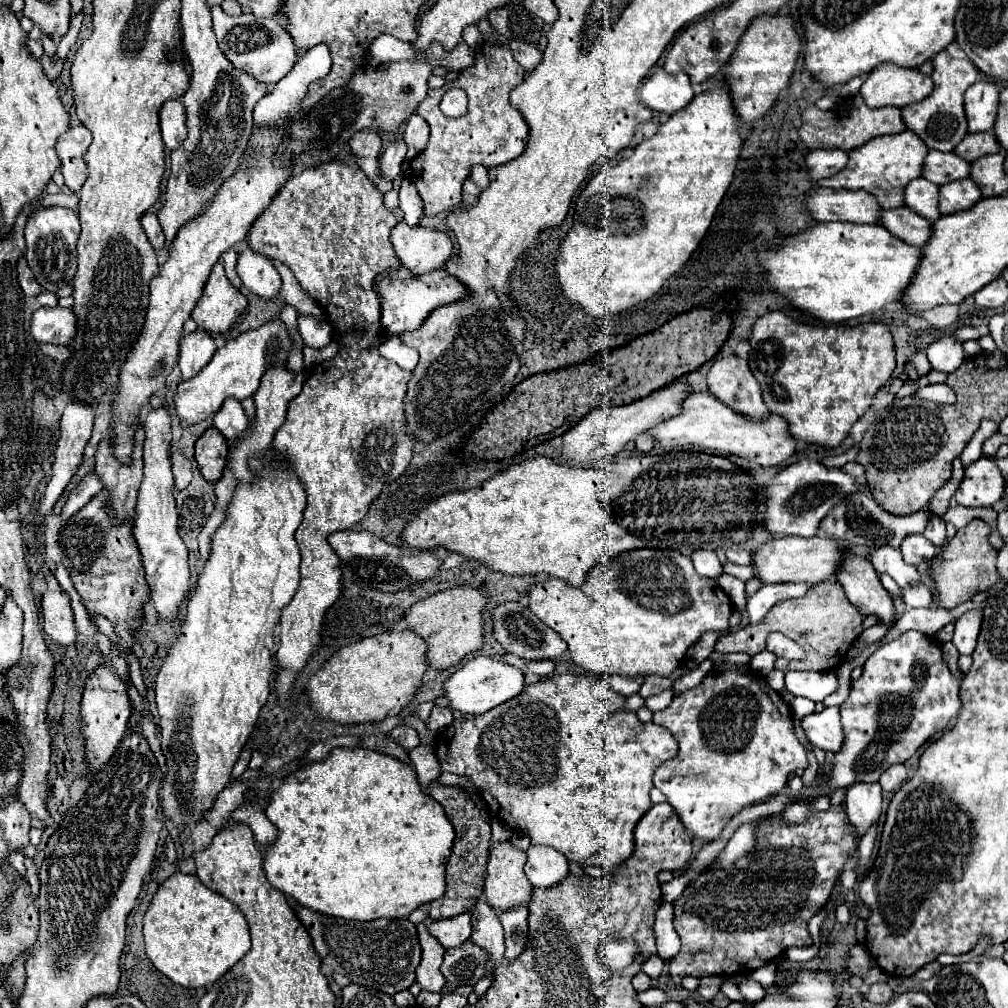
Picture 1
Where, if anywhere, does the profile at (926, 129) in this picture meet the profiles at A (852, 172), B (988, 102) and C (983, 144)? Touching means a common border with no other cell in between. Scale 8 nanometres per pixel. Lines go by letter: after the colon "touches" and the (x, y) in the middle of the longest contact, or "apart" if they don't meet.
A: touches (919, 136)
B: touches (963, 105)
C: touches (961, 140)

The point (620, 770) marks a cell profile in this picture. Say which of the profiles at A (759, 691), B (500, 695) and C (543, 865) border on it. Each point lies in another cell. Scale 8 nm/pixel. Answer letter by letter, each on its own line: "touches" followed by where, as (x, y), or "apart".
A: touches (673, 756)
B: touches (501, 704)
C: touches (552, 848)

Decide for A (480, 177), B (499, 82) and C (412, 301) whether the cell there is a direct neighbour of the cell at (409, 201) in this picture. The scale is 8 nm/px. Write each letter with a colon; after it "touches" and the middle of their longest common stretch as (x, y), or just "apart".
A: apart
B: touches (418, 194)
C: apart

